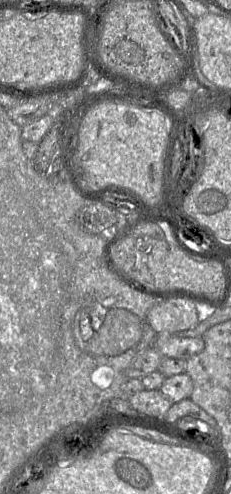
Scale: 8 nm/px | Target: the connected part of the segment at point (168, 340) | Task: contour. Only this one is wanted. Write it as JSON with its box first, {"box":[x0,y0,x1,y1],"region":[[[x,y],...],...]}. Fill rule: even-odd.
{"box":[154,334,203,360],"region":[[[157,334],[154,346],[164,358],[188,360],[203,351],[202,337],[186,338],[176,334]]]}

